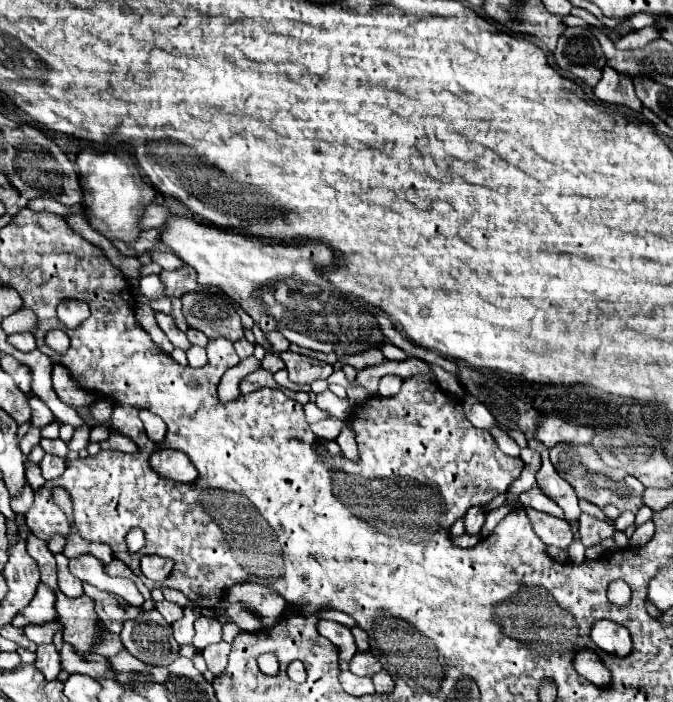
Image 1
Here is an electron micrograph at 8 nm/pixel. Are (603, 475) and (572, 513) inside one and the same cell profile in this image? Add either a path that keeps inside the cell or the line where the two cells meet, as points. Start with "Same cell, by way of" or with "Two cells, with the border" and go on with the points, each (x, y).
Two cells, with the border (550, 449), (550, 461), (553, 463), (553, 466), (556, 468), (556, 471), (561, 475), (561, 478), (564, 478), (575, 489), (578, 501)

